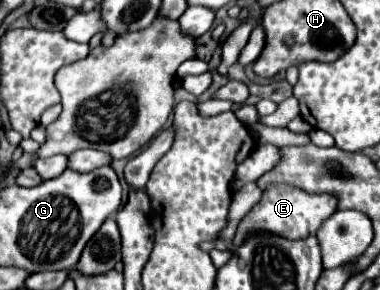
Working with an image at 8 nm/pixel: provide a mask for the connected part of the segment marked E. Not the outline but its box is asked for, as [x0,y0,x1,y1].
[233,183,337,249]

